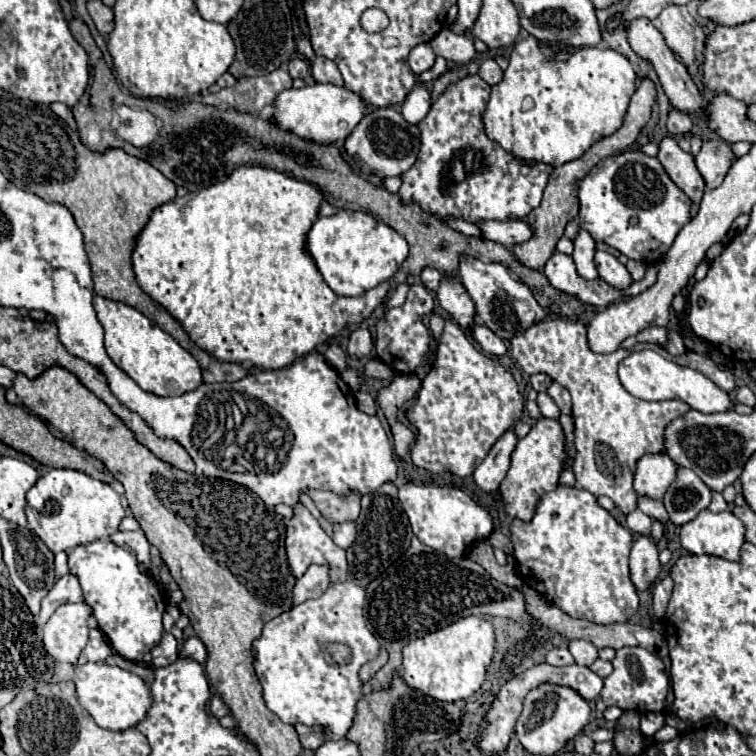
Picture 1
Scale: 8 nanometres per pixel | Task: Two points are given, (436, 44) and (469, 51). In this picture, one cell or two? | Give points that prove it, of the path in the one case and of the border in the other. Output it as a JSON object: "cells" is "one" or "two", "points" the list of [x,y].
{"cells":"one","points":[[466,53]]}

